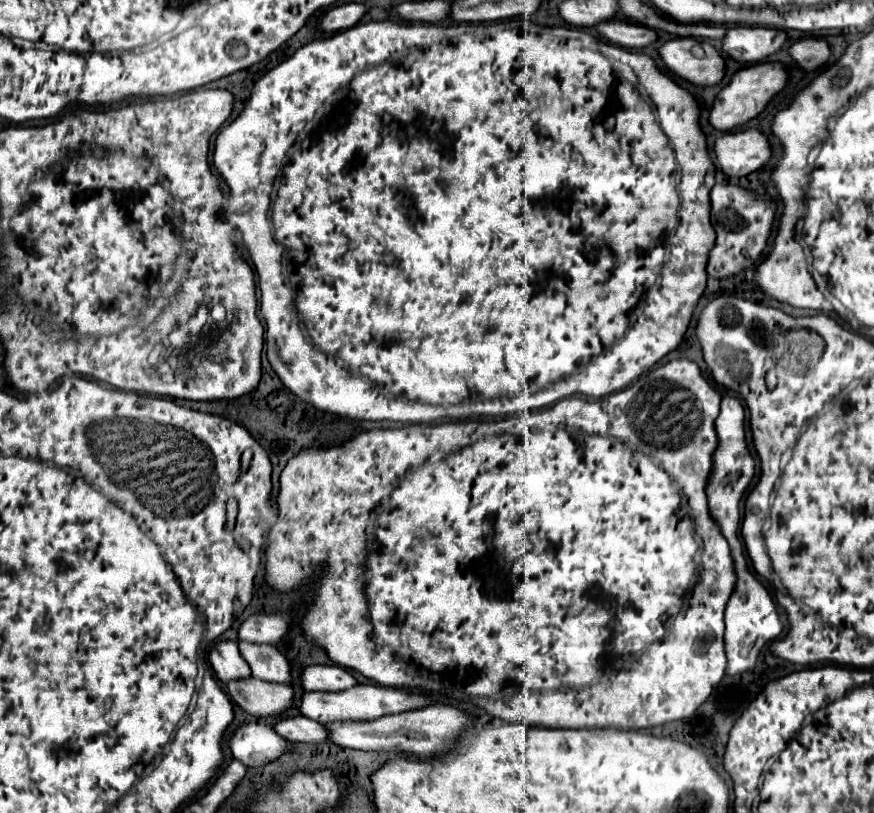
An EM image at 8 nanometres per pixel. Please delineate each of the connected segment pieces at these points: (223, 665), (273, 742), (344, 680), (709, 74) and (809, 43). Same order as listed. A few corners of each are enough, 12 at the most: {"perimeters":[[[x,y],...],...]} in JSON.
{"perimeters":[[[236,641],[212,647],[210,665],[222,683],[250,677]],[[264,723],[234,731],[228,749],[246,767],[278,759],[290,743]],[[310,665],[304,691],[342,691],[356,679],[338,665]],[[670,39],[664,65],[694,85],[724,77],[724,59],[708,43]],[[820,39],[790,45],[790,57],[802,71],[814,71],[830,59]]]}

